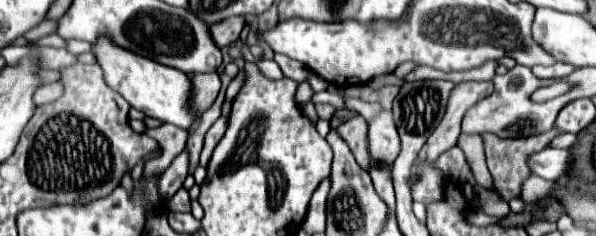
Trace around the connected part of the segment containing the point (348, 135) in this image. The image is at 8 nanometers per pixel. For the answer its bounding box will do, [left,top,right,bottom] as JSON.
[336,115,370,171]

